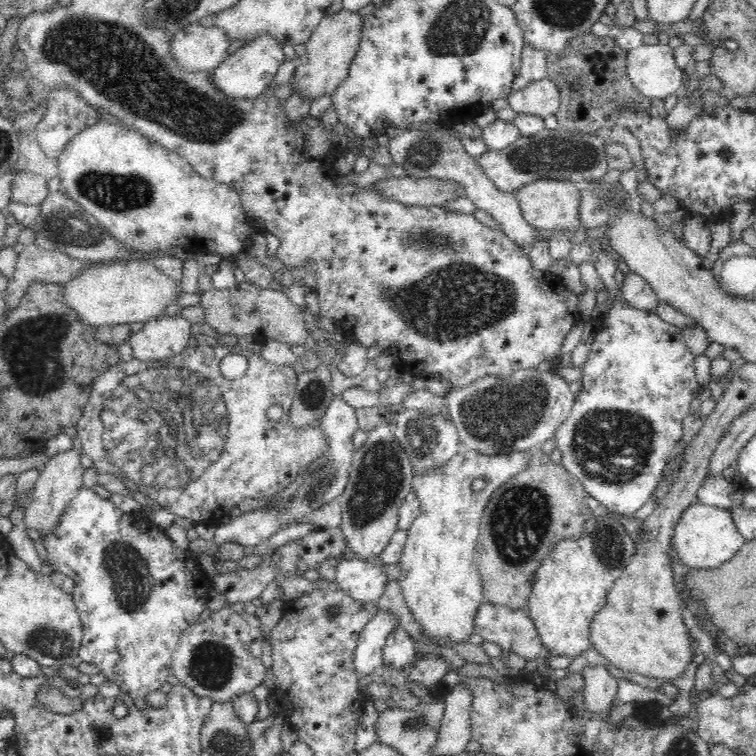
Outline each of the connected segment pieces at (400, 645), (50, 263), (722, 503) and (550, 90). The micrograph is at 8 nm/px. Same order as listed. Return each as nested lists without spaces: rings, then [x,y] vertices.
[[[403,626],[396,628],[388,636],[386,646],[383,648],[383,663],[396,670],[402,670],[406,664],[414,663],[419,657],[415,646]]]
[[[34,243],[26,245],[19,252],[15,273],[8,285],[7,306],[10,306],[10,312],[21,305],[33,282],[65,286],[86,267],[84,261],[73,259],[57,250],[44,250]]]
[[[708,472],[706,480],[698,490],[697,502],[731,511],[743,506],[744,494],[740,490],[736,490],[732,482],[728,481],[723,474],[710,476]]]
[[[552,79],[530,83],[525,89],[512,92],[507,100],[509,107],[516,114],[534,114],[550,116],[560,110],[562,93]]]

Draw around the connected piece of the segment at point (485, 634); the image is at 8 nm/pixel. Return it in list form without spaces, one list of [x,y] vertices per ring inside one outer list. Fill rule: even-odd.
[[[484,601],[475,622],[476,634],[483,641],[494,642],[526,660],[542,659],[548,653],[528,610],[509,609]]]

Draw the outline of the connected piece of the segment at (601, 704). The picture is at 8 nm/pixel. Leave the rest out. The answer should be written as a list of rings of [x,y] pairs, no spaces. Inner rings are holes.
[[[586,666],[580,673],[584,676],[585,684],[582,690],[587,709],[608,710],[616,696],[619,682],[610,674],[608,666]]]

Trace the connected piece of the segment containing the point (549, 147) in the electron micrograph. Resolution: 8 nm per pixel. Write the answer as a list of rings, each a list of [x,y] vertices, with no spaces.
[[[623,124],[613,128],[612,133],[598,135],[582,133],[578,131],[557,129],[544,129],[538,134],[522,137],[510,144],[502,151],[487,151],[476,157],[476,161],[482,164],[484,172],[495,182],[500,190],[517,193],[530,181],[540,179],[565,180],[583,185],[598,176],[604,176],[608,167],[608,155],[606,148],[610,143],[620,143],[630,152],[632,158],[636,158],[636,164],[644,164],[640,154],[641,144],[633,132],[630,132]]]

